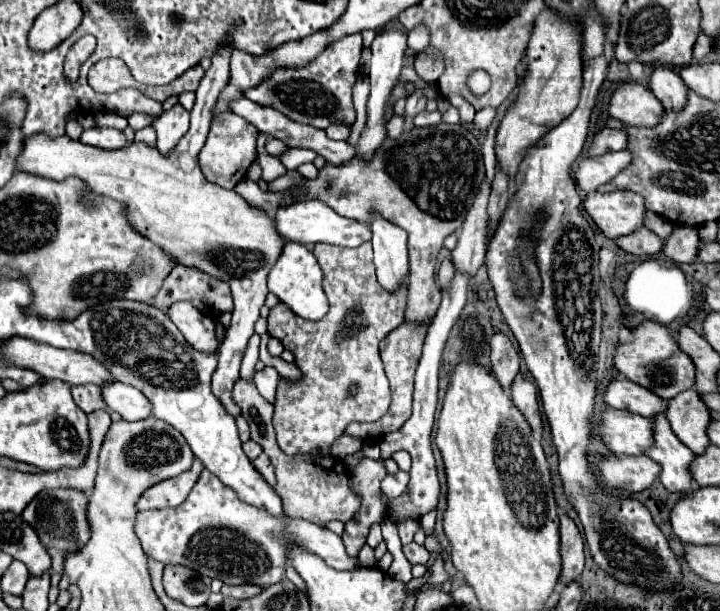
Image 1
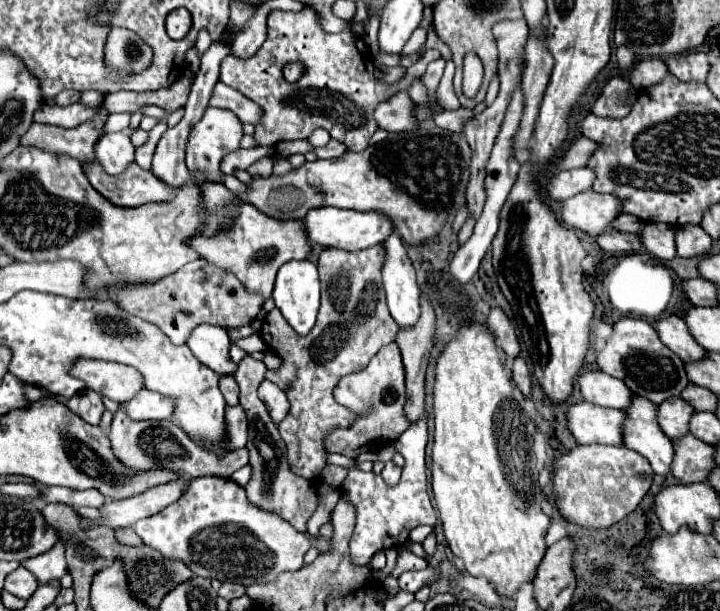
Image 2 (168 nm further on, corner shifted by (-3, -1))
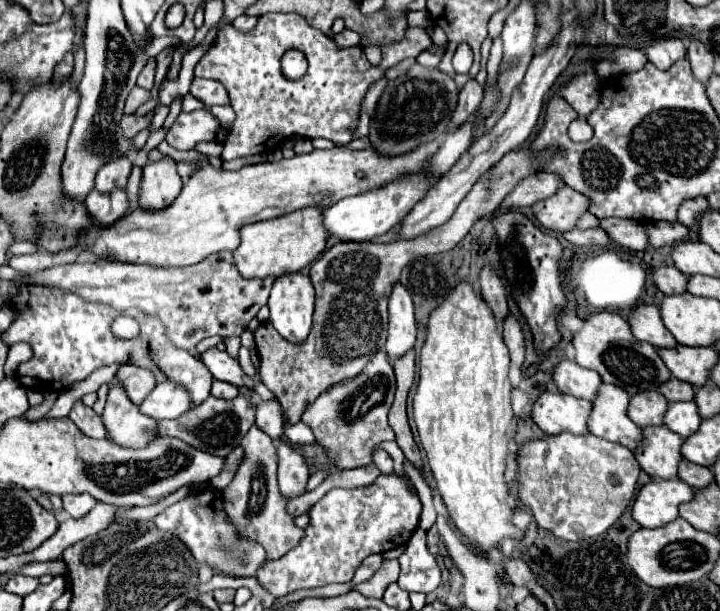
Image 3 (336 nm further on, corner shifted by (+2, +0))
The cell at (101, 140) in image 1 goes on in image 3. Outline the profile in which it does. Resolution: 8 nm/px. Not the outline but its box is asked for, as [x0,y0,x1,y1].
[96,154,132,192]

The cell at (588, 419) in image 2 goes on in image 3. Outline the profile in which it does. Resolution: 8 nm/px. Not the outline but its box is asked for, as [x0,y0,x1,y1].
[532,392,592,434]

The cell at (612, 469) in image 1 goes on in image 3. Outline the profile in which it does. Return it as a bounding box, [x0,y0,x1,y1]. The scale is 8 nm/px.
[516,432,640,540]

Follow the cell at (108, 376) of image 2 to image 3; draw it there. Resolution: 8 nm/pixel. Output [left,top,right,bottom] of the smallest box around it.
[114,364,156,404]

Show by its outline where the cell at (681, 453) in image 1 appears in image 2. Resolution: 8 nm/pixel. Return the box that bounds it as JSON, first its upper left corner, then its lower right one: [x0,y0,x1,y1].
[625,397,673,475]

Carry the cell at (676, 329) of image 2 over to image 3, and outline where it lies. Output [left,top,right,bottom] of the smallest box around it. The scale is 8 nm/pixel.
[628,304,678,348]

